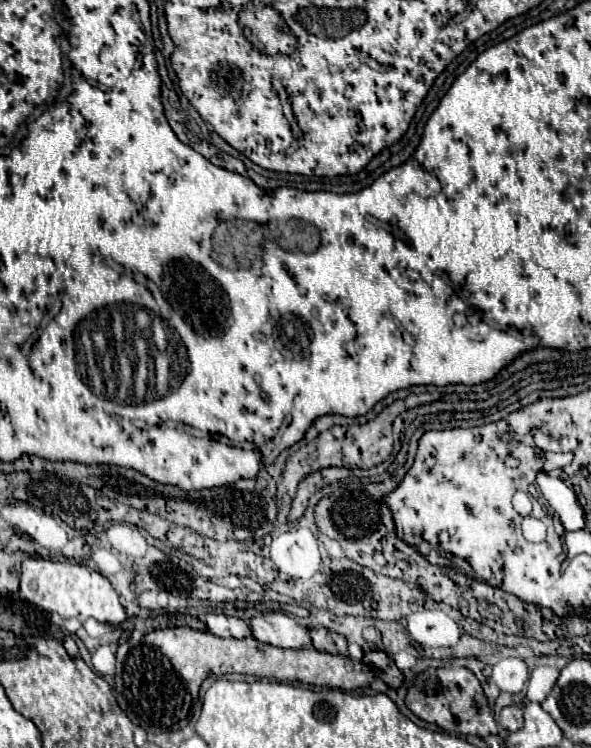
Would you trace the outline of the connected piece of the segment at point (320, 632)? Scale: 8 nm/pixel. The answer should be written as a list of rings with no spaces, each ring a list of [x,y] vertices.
[[[324,627],[320,629],[310,629],[310,639],[314,649],[324,651],[324,653],[338,653],[338,655],[346,655],[346,639],[338,633],[332,633]]]

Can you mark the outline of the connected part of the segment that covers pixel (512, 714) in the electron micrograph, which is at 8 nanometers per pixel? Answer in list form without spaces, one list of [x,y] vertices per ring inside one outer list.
[[[508,705],[508,707],[504,707],[504,709],[500,711],[500,715],[498,715],[498,721],[500,721],[500,725],[502,725],[504,729],[508,729],[508,731],[518,731],[518,729],[522,729],[522,725],[524,725],[522,707],[520,707],[520,705]]]

